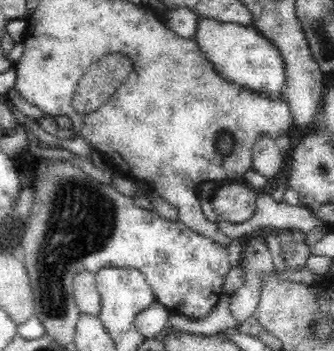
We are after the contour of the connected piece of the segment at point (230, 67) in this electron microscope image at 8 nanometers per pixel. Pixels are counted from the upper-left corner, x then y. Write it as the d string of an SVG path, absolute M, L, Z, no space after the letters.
M198 16L196 42L200 44L206 58L214 64L214 70L222 74L226 80L240 84L242 88L248 88L252 92L260 92L274 100L284 98L286 62L282 60L282 52L278 50L278 46L266 36L262 36L256 28L240 24L224 24L212 18Z

